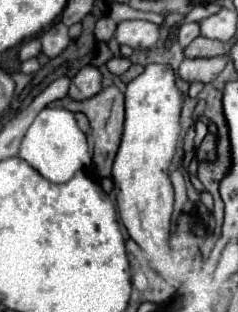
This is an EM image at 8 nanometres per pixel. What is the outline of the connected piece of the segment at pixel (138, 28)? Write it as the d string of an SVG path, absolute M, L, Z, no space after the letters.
M121 21L115 37L121 45L129 45L135 51L151 49L159 39L159 25L151 21Z

